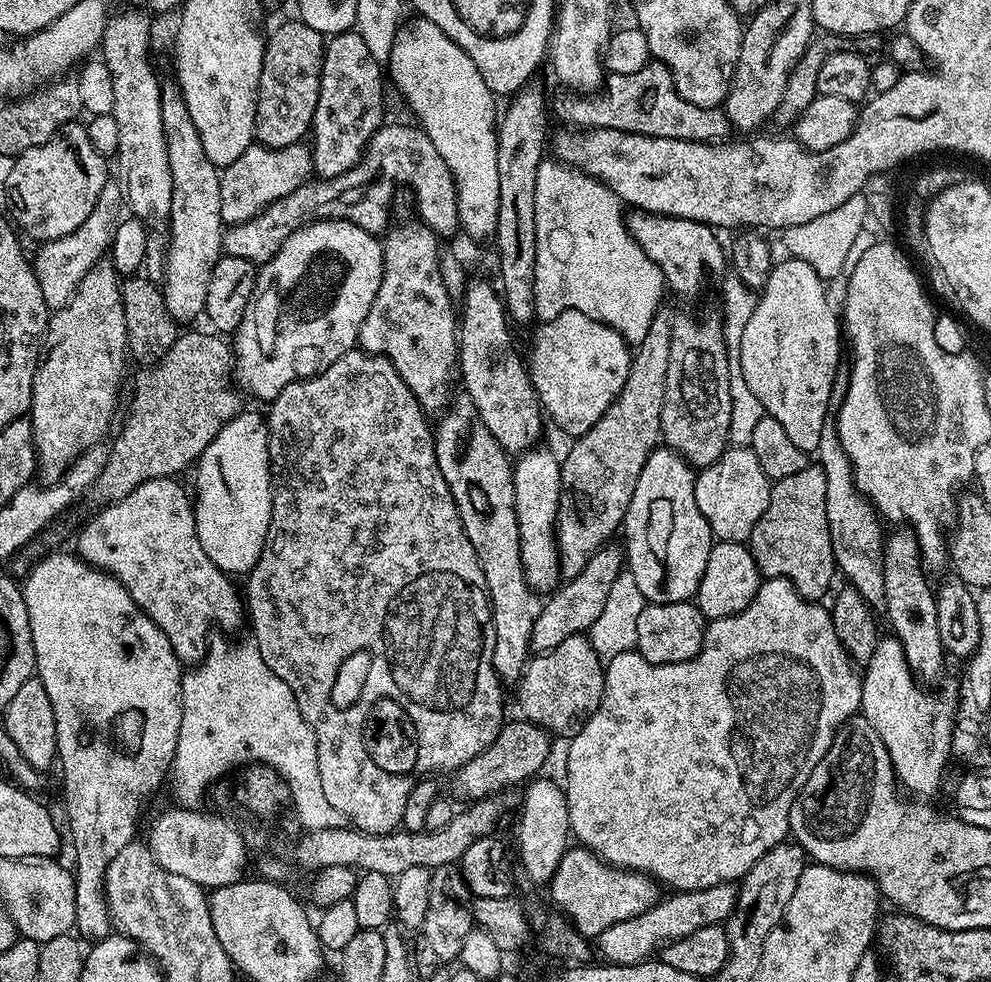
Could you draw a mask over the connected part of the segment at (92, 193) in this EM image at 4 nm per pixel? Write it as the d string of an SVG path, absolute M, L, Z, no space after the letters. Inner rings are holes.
M80 122L62 126L49 140L42 142L42 146L34 146L30 150L21 152L14 159L13 169L10 170L10 176L6 178L5 188L2 191L5 197L8 196L8 204L12 207L11 219L18 228L20 223L19 231L25 237L33 236L36 242L43 242L57 240L78 230L78 226L82 226L82 222L90 218L90 210L94 210L98 202L98 194L102 194L110 178L110 172L104 164L107 164L105 157L100 156L98 150L94 150L88 129Z

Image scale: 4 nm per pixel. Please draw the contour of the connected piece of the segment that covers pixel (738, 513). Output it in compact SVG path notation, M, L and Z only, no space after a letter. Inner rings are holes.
M729 446L709 467L701 467L696 477L696 501L698 510L706 518L713 537L717 541L729 540L735 544L745 543L752 537L758 518L770 502L772 484L754 458L751 447ZM710 474L714 482L710 488Z

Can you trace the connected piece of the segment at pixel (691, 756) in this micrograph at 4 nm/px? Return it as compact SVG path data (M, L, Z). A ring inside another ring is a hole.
M775 578L765 579L761 583L760 589L756 591L756 597L752 599L750 606L746 606L746 610L742 610L736 616L727 616L726 618L718 618L711 621L705 627L704 645L701 646L700 653L686 662L652 664L642 653L635 650L618 654L607 661L604 670L604 693L600 699L600 705L594 710L592 717L582 726L579 734L571 737L569 743L572 745L568 748L568 781L563 781L562 787L564 797L568 803L570 826L572 827L571 835L575 839L577 836L580 839L577 841L583 847L590 849L595 856L602 857L606 863L613 864L616 868L628 868L632 872L642 872L646 876L651 876L657 884L668 890L693 892L694 890L702 890L706 886L718 886L719 884L739 881L748 873L750 866L754 866L754 862L758 862L758 858L762 858L762 854L766 854L766 850L770 850L775 844L785 843L786 837L789 835L788 815L790 814L790 806L796 801L796 796L802 790L806 778L810 778L814 766L818 766L822 754L826 754L826 750L830 746L830 742L840 728L840 725L846 723L851 716L855 716L860 712L861 679L861 673L854 667L854 662L848 657L847 650L842 646L842 642L838 642L838 634L834 634L834 622L832 621L831 611L823 603L802 599L798 594L798 590L794 590L794 586L789 580L778 580Z

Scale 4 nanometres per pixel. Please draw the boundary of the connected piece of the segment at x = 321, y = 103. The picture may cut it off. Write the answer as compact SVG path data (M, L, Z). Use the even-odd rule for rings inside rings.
M357 31L338 33L325 43L318 106L310 129L312 171L319 179L329 180L354 167L368 151L370 138L385 123L384 82L380 74L382 68L374 62Z

